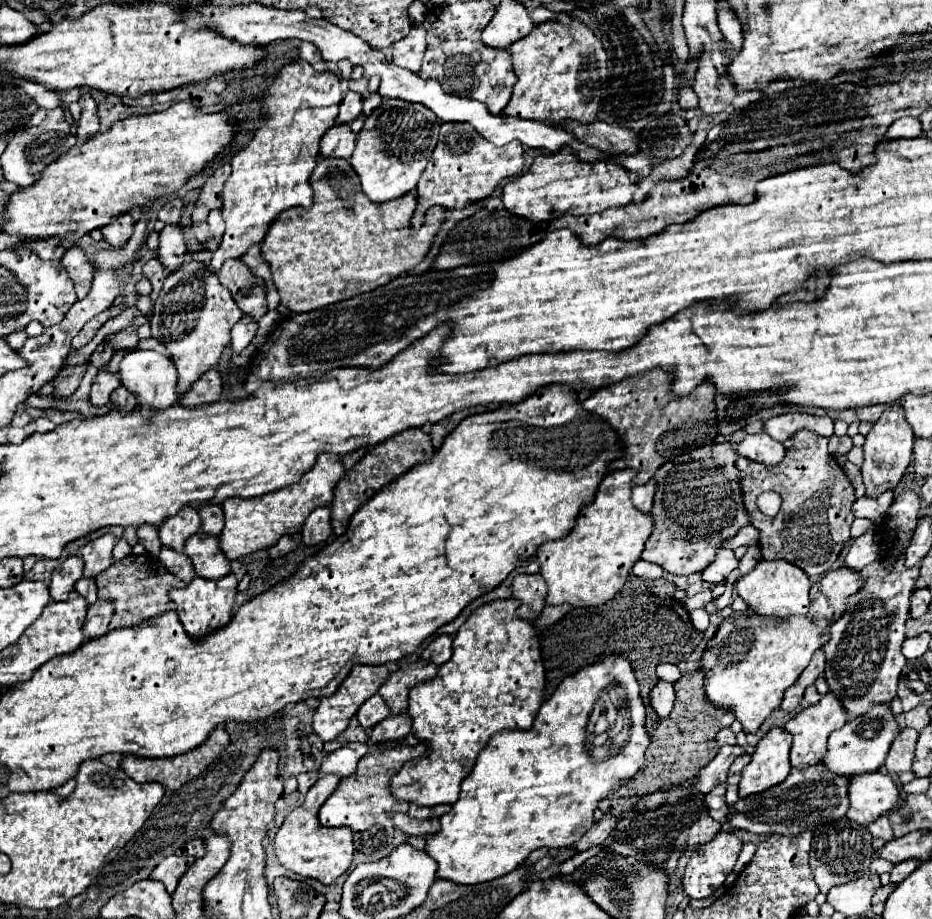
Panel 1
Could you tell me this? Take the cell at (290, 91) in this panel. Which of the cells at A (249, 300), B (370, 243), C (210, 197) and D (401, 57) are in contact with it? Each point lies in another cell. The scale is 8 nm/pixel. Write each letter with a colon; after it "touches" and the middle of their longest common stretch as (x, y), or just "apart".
A: touches (226, 260)
B: touches (295, 207)
C: touches (223, 185)
D: apart

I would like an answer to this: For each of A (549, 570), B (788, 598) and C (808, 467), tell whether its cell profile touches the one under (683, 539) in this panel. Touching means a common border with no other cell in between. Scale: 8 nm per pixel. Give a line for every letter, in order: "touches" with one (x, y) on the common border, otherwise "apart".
A: touches (650, 534)
B: apart
C: touches (742, 497)

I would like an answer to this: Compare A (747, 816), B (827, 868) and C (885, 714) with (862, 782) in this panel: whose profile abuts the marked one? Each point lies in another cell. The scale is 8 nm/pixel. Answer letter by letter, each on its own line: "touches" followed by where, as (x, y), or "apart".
A: touches (847, 797)
B: touches (854, 822)
C: touches (864, 772)

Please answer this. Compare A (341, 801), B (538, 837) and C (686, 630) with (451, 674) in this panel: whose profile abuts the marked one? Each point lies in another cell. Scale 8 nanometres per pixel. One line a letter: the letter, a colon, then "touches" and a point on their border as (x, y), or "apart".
A: touches (391, 780)
B: touches (487, 743)
C: touches (542, 663)

